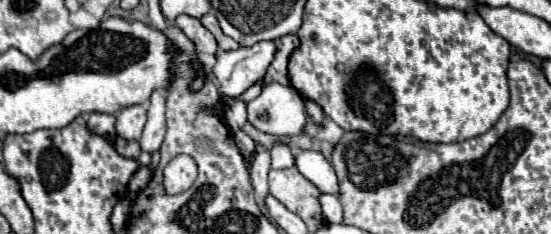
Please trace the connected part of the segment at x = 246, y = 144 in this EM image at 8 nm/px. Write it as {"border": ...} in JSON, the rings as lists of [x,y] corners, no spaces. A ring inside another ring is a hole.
{"border":[[[243,131],[233,133],[233,137],[235,137],[235,143],[237,143],[239,151],[245,155],[245,159],[247,159],[247,161],[251,161],[253,151],[255,151],[255,141],[253,141],[249,135],[245,135]]]}

